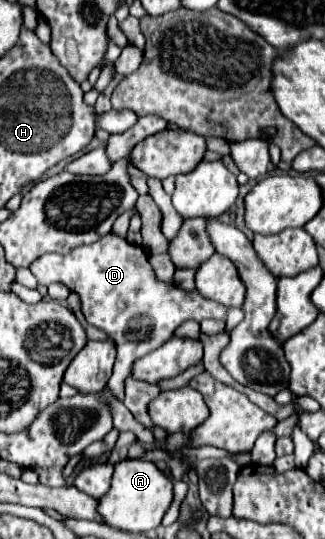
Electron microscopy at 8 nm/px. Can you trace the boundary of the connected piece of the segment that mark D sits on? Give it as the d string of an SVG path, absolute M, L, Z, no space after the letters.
M108 233L94 245L76 247L68 255L46 253L38 261L34 261L34 265L30 265L30 271L40 285L64 283L70 291L78 293L86 321L106 331L116 343L118 355L108 387L118 393L120 401L124 399L124 379L132 373L132 365L136 359L170 339L174 335L174 329L182 321L190 317L196 317L196 321L210 317L226 319L228 311L228 307L224 305L206 301L198 295L198 291L186 293L178 287L160 283L154 277L146 251L142 247L130 245L124 237L118 237L114 233Z

